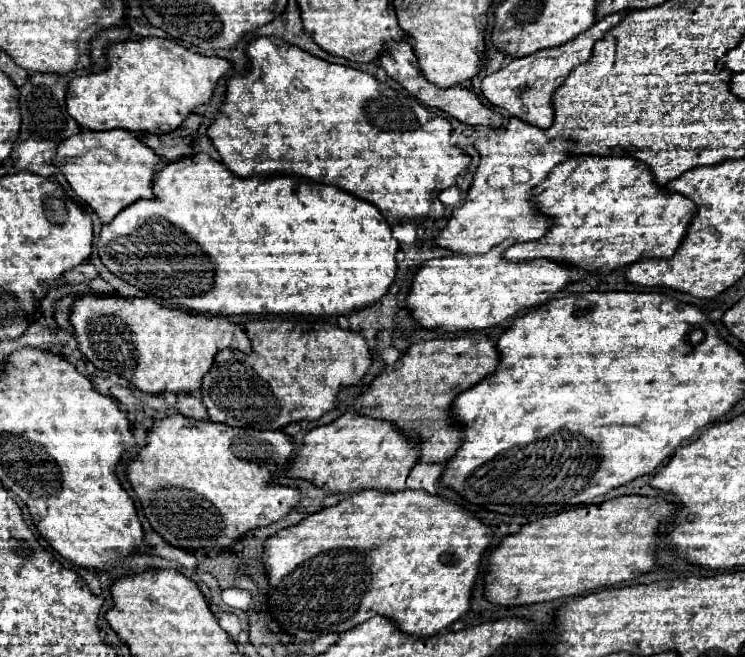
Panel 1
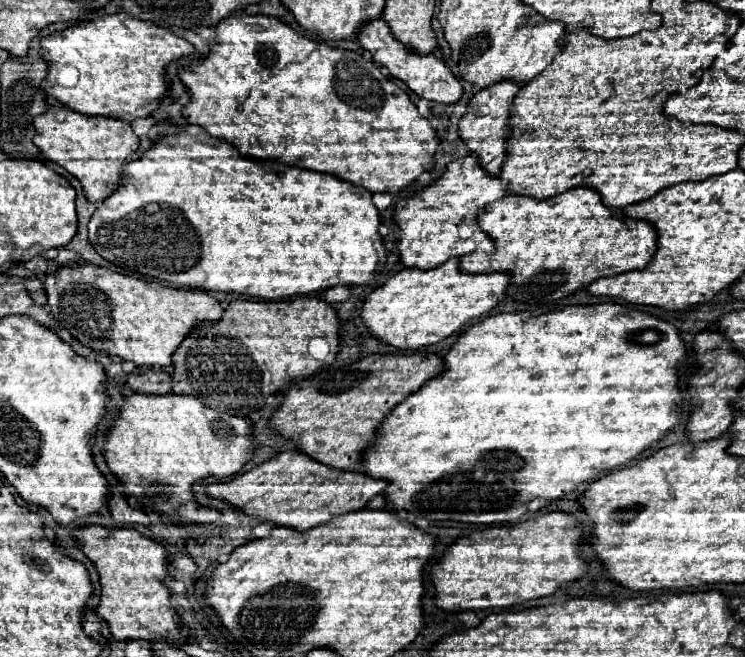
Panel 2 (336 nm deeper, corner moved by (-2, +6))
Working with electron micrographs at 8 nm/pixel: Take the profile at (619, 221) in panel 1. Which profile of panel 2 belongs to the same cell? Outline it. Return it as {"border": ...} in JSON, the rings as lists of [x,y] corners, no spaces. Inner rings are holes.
{"border":[[[576,186],[572,190],[556,194],[556,198],[546,198],[546,200],[538,200],[538,198],[534,200],[530,196],[508,194],[506,198],[486,206],[486,210],[478,216],[478,224],[496,242],[496,250],[490,254],[474,252],[474,254],[462,256],[460,270],[472,272],[472,274],[510,272],[512,284],[506,298],[532,304],[532,306],[560,300],[580,288],[586,288],[590,282],[604,276],[616,276],[630,270],[642,270],[644,266],[648,266],[648,262],[652,260],[658,248],[658,232],[650,222],[628,218],[620,210],[606,206],[600,194],[588,186]]]}

